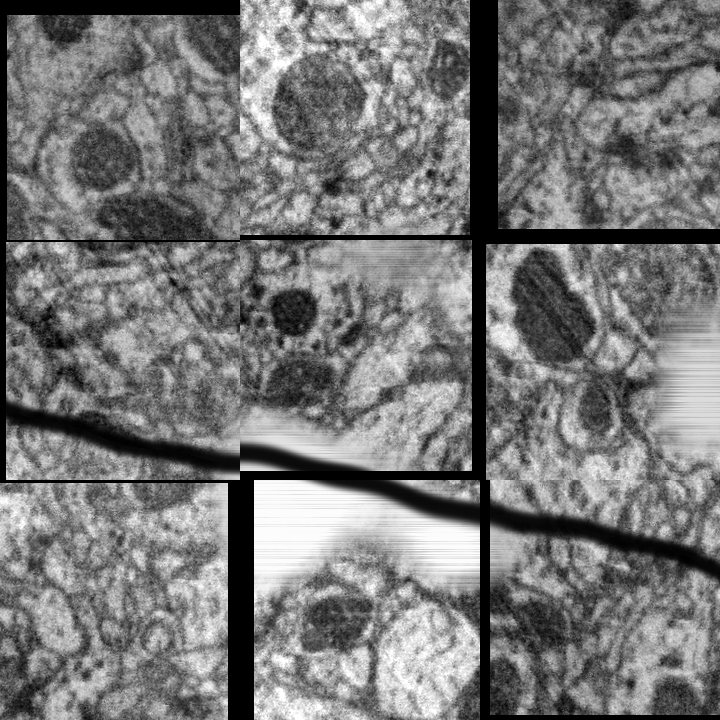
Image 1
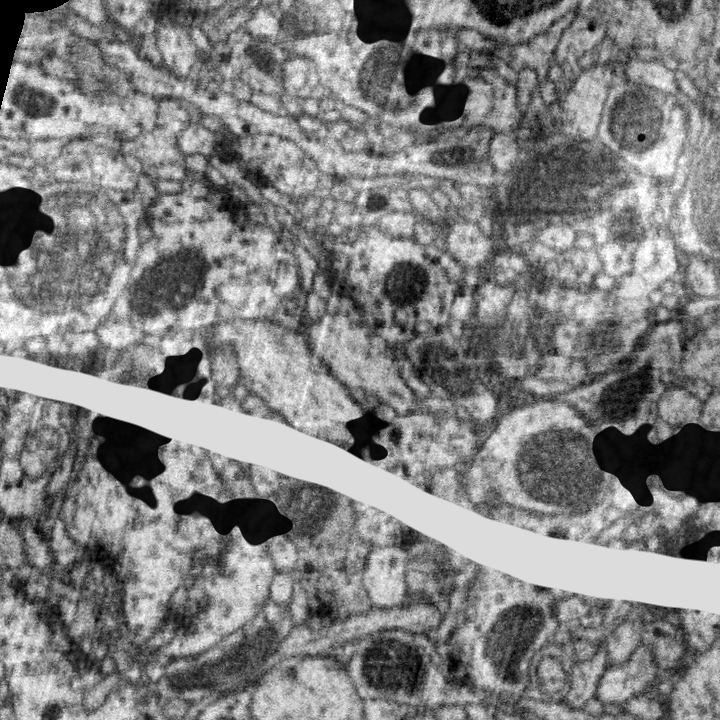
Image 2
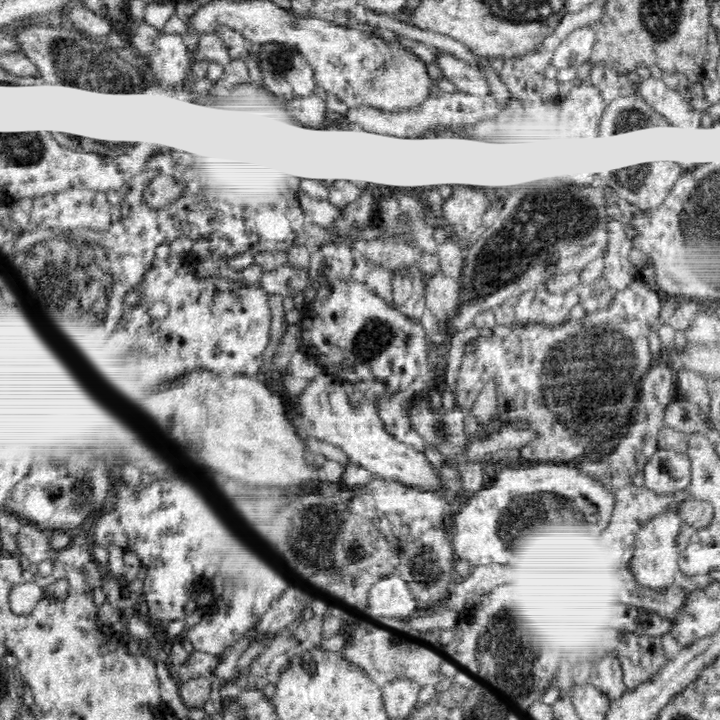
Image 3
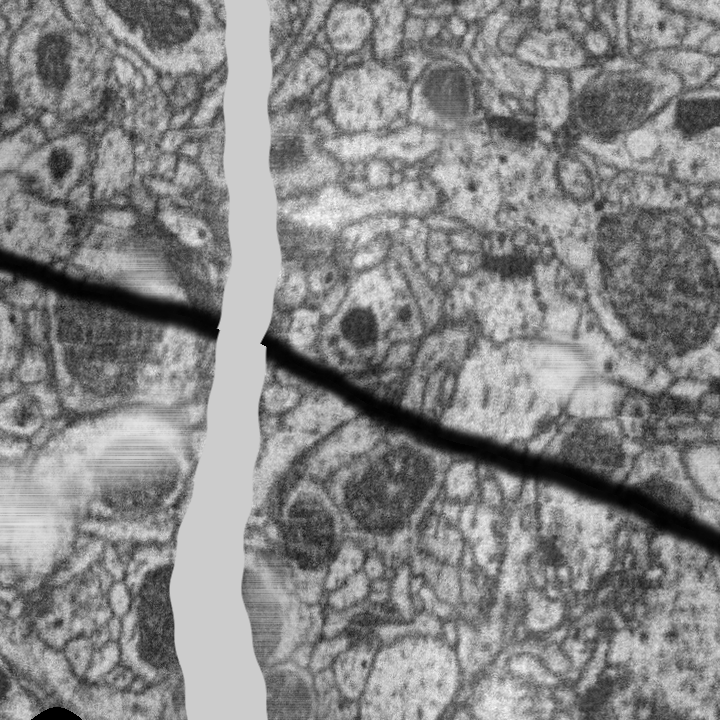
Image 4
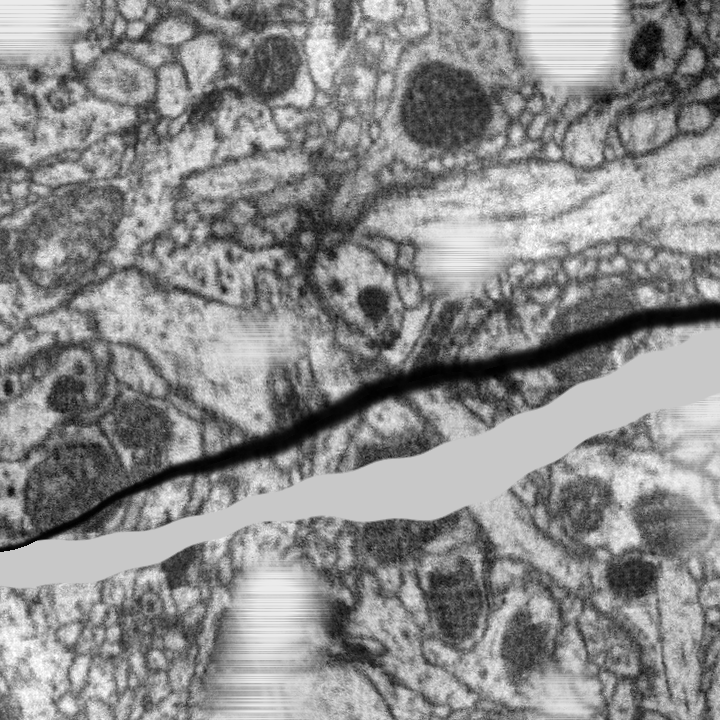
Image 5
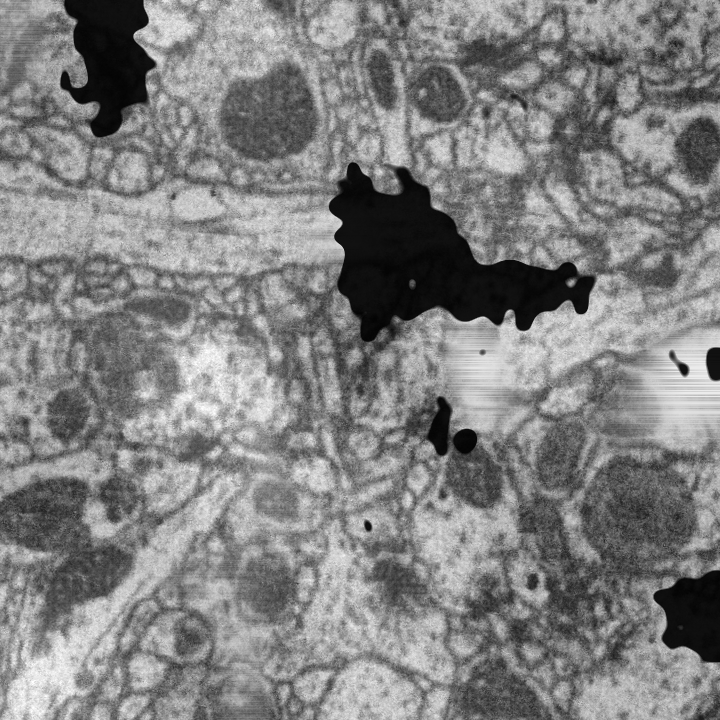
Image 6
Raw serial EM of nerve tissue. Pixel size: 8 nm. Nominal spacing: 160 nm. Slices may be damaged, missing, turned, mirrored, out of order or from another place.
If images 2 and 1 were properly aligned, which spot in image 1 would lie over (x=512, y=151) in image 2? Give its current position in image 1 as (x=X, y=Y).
(x=217, y=201)

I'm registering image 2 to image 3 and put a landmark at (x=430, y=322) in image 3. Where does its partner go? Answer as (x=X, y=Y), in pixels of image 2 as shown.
(x=448, y=269)

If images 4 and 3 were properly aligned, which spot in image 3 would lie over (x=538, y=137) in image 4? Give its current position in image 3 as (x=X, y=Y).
(x=180, y=161)

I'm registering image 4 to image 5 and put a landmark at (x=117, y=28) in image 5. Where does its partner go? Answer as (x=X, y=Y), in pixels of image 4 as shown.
(x=614, y=51)

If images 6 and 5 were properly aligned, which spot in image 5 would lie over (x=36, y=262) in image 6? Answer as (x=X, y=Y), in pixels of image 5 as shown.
(x=681, y=247)

